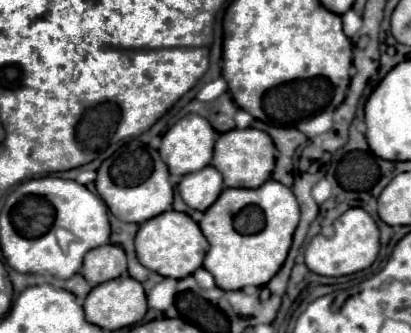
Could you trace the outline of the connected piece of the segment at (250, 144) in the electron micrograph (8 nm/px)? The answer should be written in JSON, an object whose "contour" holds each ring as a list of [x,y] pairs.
{"contour":[[[244,128],[244,130],[228,130],[218,136],[214,144],[214,158],[212,166],[222,174],[224,184],[232,188],[256,188],[264,184],[272,170],[274,170],[274,144],[272,138],[256,128]]]}

